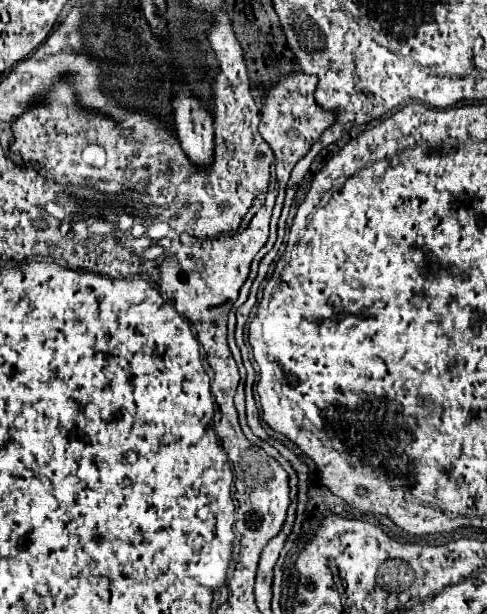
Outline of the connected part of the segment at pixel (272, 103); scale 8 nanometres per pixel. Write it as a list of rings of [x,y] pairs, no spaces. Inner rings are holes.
[[[297,72],[297,74],[289,74],[285,78],[281,78],[277,86],[267,90],[259,132],[275,154],[275,174],[279,180],[279,196],[277,196],[275,208],[283,208],[285,184],[289,180],[291,168],[309,152],[309,148],[319,140],[319,136],[325,132],[325,128],[335,122],[335,114],[325,112],[313,100],[315,86],[317,86],[315,76],[307,76],[303,72]]]

